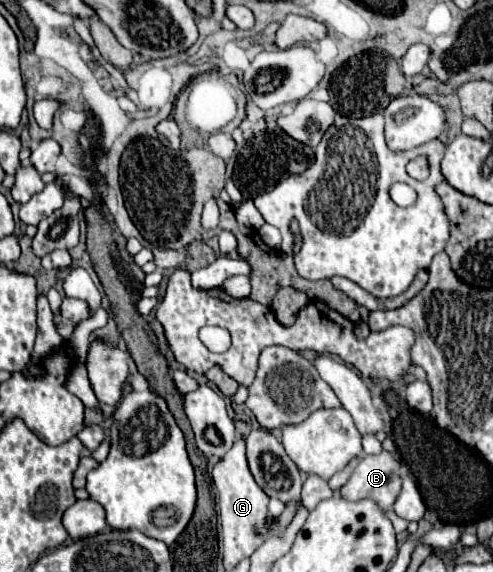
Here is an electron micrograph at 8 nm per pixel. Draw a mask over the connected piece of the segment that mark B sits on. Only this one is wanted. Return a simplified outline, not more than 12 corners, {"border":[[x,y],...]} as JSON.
{"border":[[366,455],[340,495],[392,509],[400,493],[396,459]]}

